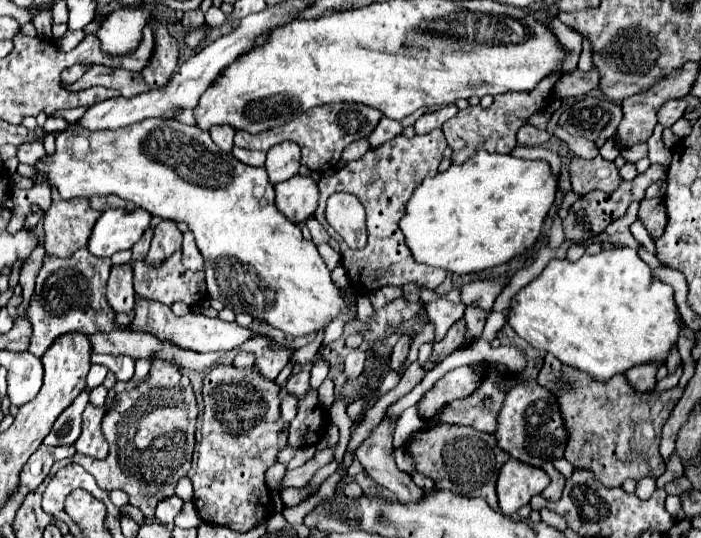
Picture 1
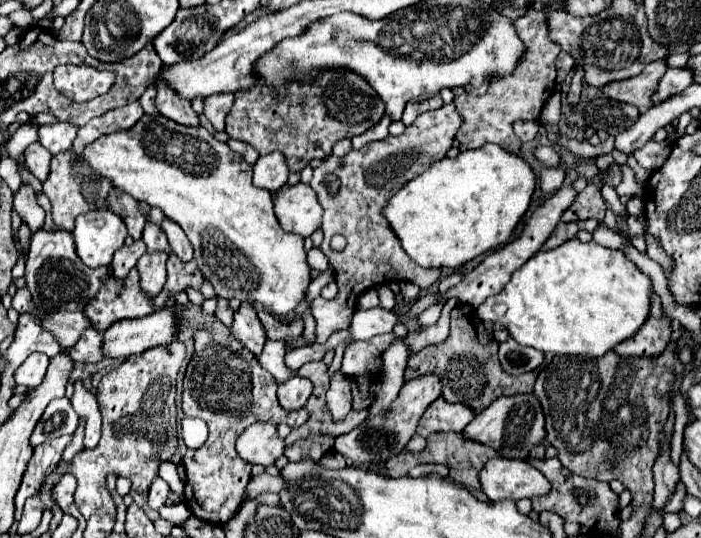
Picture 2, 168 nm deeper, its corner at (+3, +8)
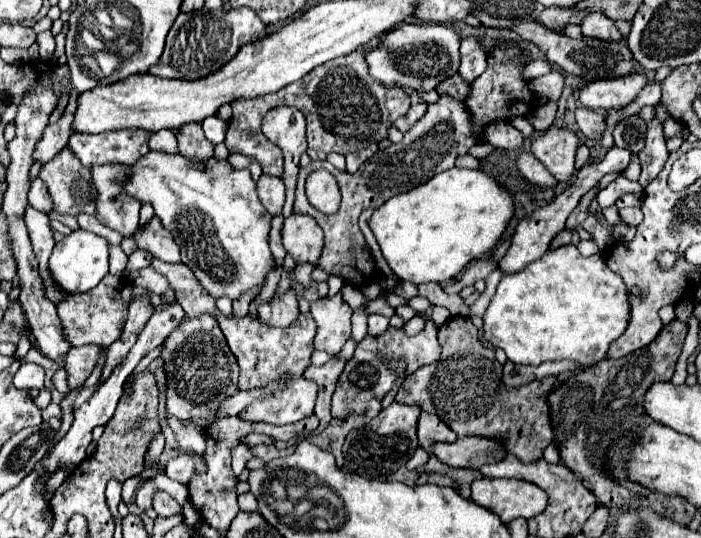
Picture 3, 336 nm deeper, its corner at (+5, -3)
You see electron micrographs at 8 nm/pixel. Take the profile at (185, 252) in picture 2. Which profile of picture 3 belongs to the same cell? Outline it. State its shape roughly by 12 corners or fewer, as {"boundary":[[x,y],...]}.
{"boundary":[[157,216],[135,232],[137,246],[171,264],[179,244]]}

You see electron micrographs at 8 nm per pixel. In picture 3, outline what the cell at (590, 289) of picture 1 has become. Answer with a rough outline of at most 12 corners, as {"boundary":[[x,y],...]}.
{"boundary":[[601,254],[503,276],[485,338],[517,364],[593,366],[631,320]]}

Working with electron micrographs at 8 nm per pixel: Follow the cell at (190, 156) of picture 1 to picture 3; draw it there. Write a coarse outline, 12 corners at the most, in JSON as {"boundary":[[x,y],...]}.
{"boundary":[[149,150],[123,190],[213,298],[263,290],[273,216],[247,170]]}

